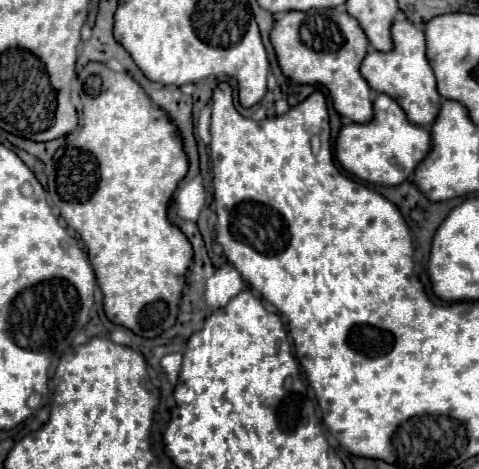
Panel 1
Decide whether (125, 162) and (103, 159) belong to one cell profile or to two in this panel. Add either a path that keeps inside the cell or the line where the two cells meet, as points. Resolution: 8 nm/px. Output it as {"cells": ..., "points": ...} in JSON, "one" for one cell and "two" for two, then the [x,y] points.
{"cells":"one","points":[[114,163]]}

